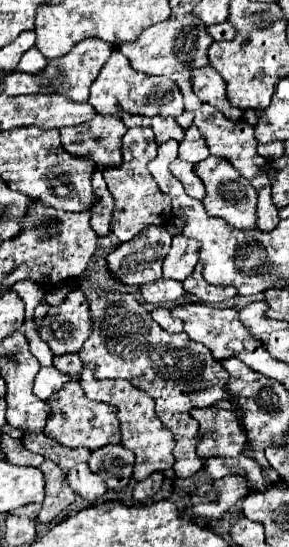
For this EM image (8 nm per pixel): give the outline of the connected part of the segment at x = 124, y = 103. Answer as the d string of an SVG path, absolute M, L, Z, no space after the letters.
M112 50L110 58L102 66L102 72L90 86L90 100L88 100L98 114L116 114L120 110L132 112L132 114L142 114L142 116L180 116L184 112L182 104L182 92L180 88L164 76L150 76L132 70L128 58L120 54L118 50Z

